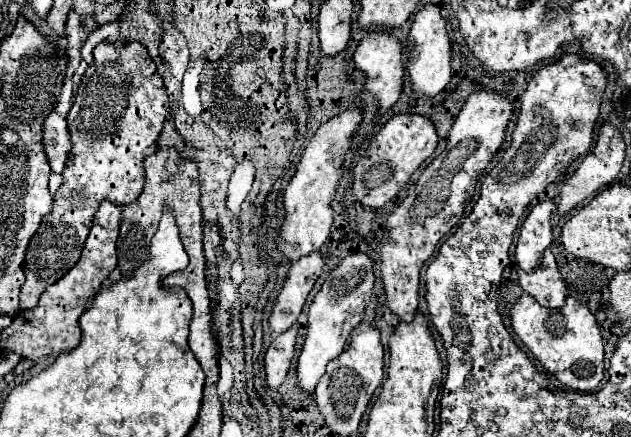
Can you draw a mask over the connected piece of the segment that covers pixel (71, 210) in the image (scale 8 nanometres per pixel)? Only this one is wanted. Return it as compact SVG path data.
M104 40L94 48L94 64L86 68L82 82L74 96L74 106L68 114L68 130L74 142L72 160L68 160L68 166L62 174L64 182L54 196L52 212L44 216L40 230L34 234L26 250L26 262L24 262L26 284L22 286L22 292L20 292L22 310L34 308L42 292L50 284L58 282L78 262L82 246L92 226L92 218L102 200L110 200L116 206L124 206L124 204L134 202L140 196L144 188L144 158L154 146L154 142L158 140L158 134L162 132L168 106L170 102L168 102L164 82L160 74L156 72L156 64L152 62L144 44L128 42L122 46L114 46L112 42Z

